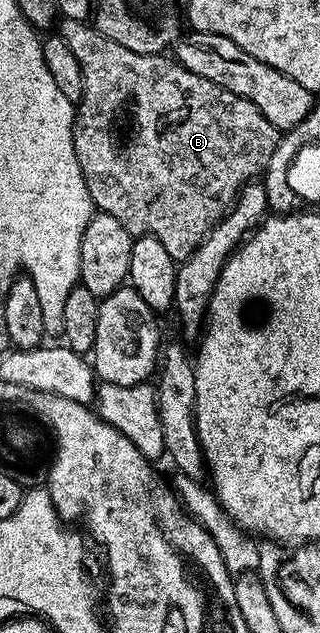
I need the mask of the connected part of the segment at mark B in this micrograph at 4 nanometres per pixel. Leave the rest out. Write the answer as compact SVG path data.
M61 17L59 35L83 67L83 95L73 118L73 146L94 206L115 215L134 238L159 239L174 261L187 260L213 224L228 213L241 188L264 174L279 130L263 119L263 111L255 103L187 71L172 56L127 51L97 32L88 20Z

